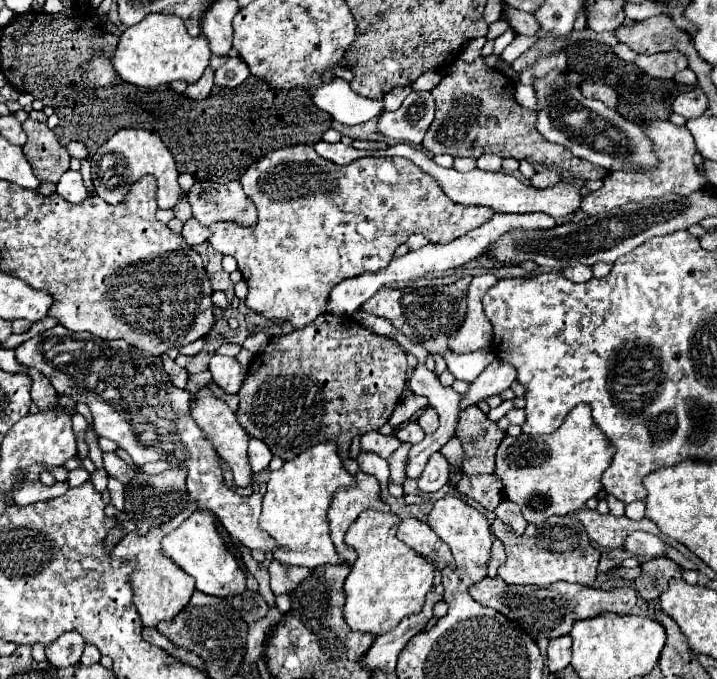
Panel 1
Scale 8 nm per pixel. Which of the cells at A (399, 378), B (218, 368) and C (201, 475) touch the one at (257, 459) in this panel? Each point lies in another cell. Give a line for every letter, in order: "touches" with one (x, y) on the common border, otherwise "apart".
A: touches (263, 442)
B: apart
C: apart

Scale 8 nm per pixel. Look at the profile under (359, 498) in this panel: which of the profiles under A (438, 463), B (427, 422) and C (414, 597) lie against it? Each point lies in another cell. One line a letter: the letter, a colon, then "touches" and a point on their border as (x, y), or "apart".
A: apart
B: apart
C: touches (357, 519)

